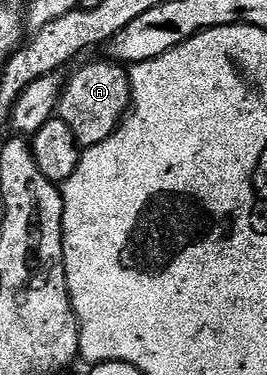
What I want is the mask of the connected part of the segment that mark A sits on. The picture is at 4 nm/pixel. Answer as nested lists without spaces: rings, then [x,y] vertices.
[[[115,61],[88,63],[72,76],[67,76],[64,92],[60,95],[58,117],[70,125],[81,148],[93,147],[116,132],[132,101],[132,81],[129,72]]]

